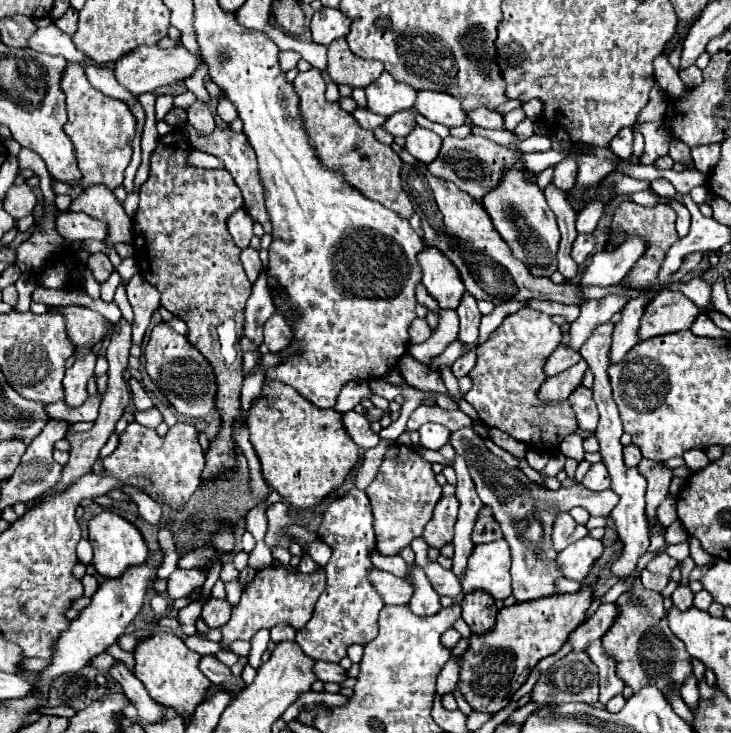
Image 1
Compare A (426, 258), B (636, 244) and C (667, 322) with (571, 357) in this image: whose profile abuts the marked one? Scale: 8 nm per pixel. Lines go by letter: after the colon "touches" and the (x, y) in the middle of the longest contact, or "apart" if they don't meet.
A: apart
B: apart
C: apart

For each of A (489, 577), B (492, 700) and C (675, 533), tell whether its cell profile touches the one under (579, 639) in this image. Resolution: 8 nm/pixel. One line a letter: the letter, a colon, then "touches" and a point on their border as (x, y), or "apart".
A: apart
B: touches (574, 631)
C: apart

